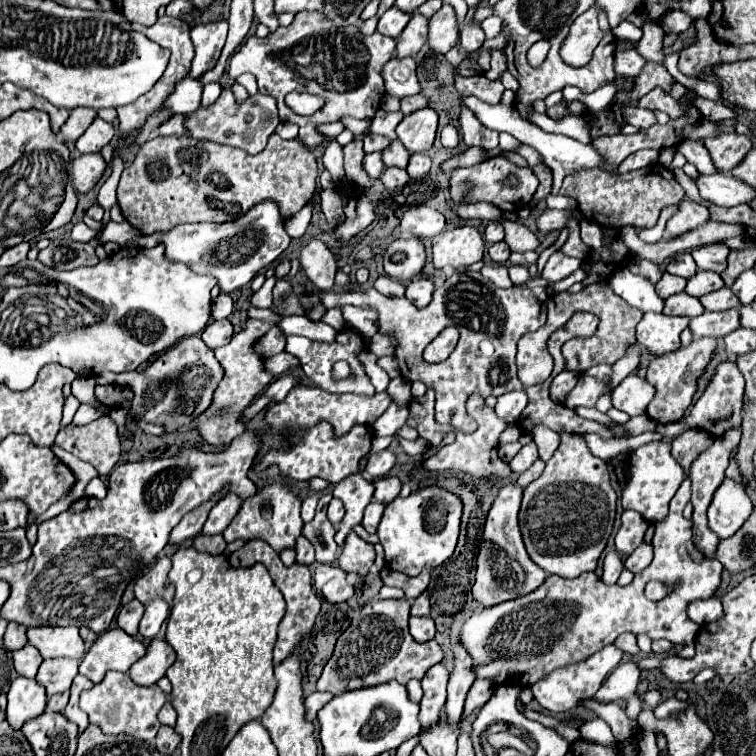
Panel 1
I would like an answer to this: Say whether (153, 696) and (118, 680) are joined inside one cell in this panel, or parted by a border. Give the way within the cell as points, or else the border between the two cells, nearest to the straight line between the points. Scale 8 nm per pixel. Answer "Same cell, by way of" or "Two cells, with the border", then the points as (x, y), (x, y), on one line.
Same cell, by way of (132, 698)

